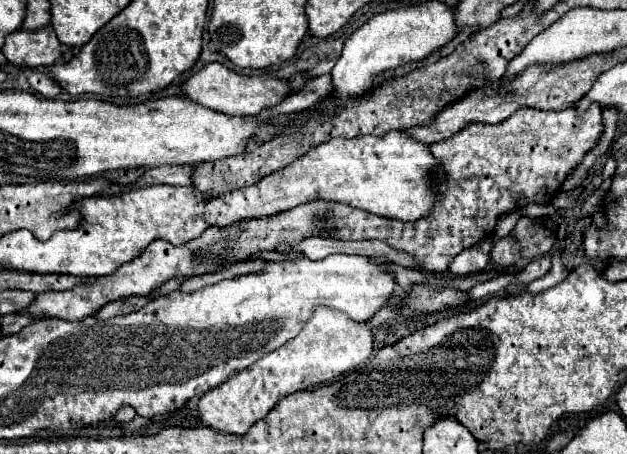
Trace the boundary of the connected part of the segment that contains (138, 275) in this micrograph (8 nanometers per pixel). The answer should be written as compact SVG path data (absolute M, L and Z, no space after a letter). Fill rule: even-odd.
M592 104L584 114L578 114L574 106L560 112L520 108L500 124L468 124L452 138L430 146L436 164L442 168L442 182L434 188L436 202L432 212L418 222L374 216L366 210L340 202L312 200L268 218L248 218L224 228L212 226L202 236L180 246L156 240L140 254L140 258L120 266L116 274L100 276L88 284L74 286L74 290L42 292L28 308L20 310L20 314L30 314L36 320L58 318L66 322L80 322L82 318L94 316L96 310L112 300L134 294L146 296L172 278L186 280L206 272L220 272L238 260L246 262L254 254L276 252L280 244L296 246L314 236L330 240L382 240L388 246L414 256L424 270L446 272L454 256L492 236L494 224L502 214L522 210L528 204L550 204L554 194L562 188L566 176L582 164L584 156L596 146L602 132L604 124L600 104ZM320 220L328 224L320 226Z

